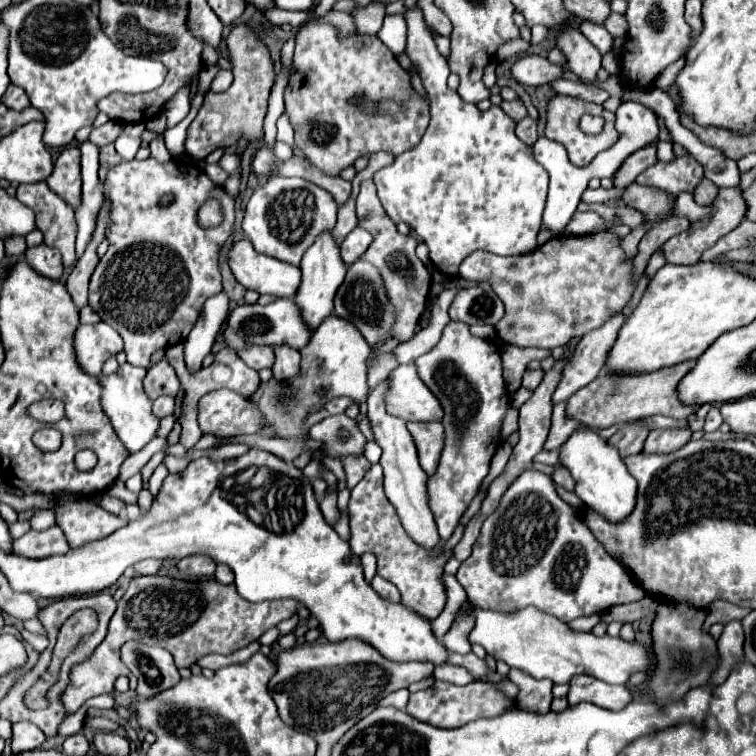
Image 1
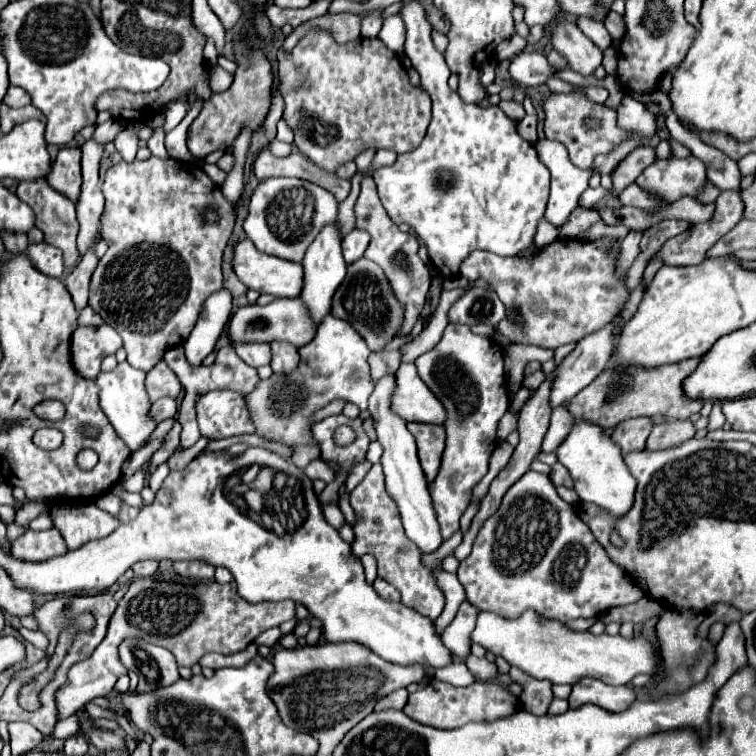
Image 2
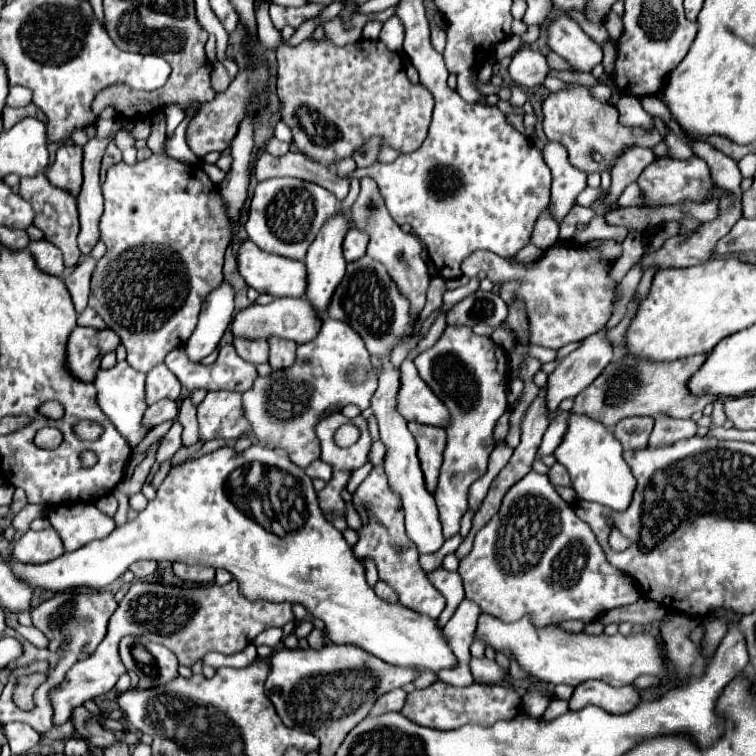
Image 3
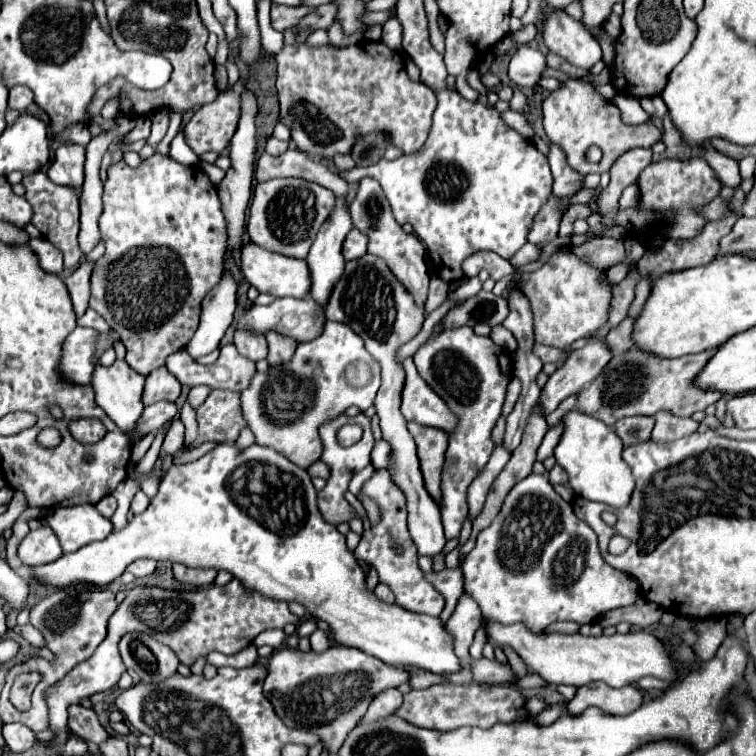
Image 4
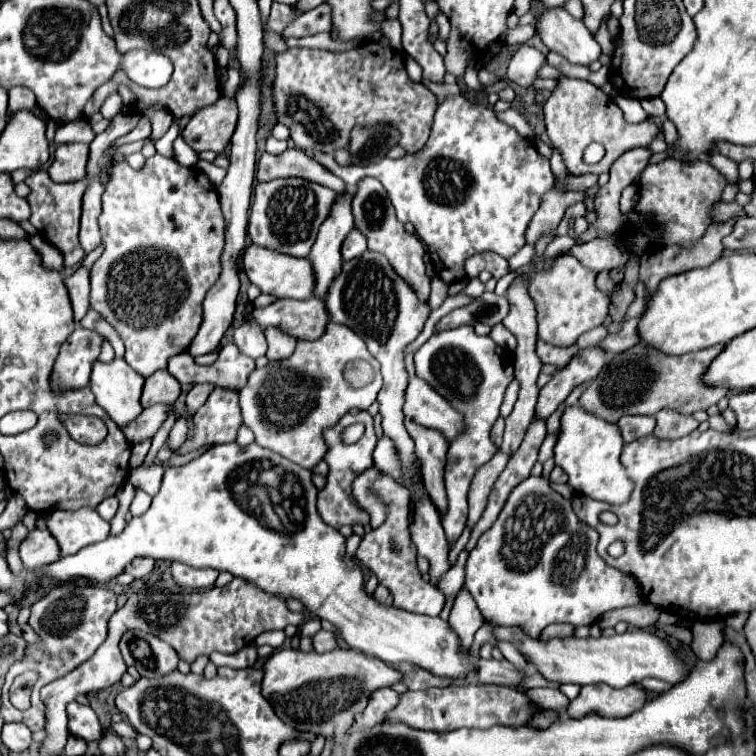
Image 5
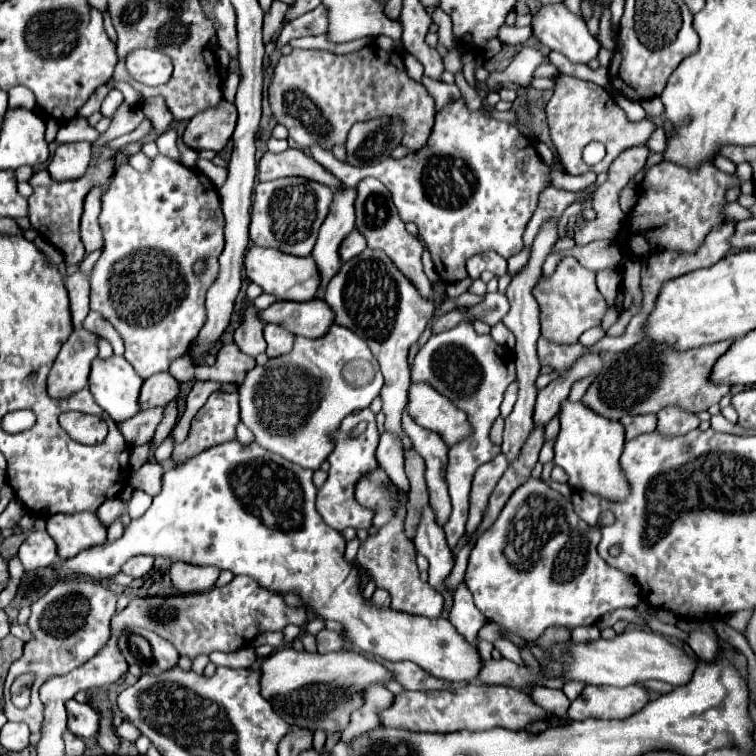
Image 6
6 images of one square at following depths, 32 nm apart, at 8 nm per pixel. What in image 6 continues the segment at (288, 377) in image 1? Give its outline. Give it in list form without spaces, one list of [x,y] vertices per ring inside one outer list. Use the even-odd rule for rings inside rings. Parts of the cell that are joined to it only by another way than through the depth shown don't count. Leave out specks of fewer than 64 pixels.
[[[268,324],[264,328],[264,338],[268,342],[268,350],[266,350],[266,356],[268,358],[278,358],[278,356],[284,356],[292,350],[294,346],[294,336],[284,332],[284,328],[280,326],[274,326],[274,324]]]

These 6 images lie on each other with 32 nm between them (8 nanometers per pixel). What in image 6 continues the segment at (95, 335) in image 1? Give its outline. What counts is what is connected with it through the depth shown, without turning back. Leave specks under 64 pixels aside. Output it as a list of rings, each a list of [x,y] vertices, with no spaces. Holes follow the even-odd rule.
[[[84,328],[70,334],[48,376],[48,394],[52,398],[66,398],[88,386],[90,364],[98,358],[98,340],[98,334]]]

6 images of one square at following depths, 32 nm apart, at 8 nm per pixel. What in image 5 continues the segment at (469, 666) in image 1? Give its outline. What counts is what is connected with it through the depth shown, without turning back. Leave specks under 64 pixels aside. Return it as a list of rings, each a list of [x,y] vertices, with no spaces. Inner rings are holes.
[[[480,658],[476,662],[476,674],[474,680],[480,684],[504,684],[504,686],[520,686],[524,674],[516,672],[514,666],[508,660],[484,660]]]

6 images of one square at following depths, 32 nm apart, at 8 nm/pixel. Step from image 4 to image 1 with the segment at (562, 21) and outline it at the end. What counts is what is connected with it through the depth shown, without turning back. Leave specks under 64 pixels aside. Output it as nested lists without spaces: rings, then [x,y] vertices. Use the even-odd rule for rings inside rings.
[[[564,26],[556,40],[558,40],[558,48],[564,52],[568,60],[568,70],[572,70],[580,78],[580,82],[596,84],[602,56],[588,42],[588,38],[580,30],[572,26]]]

